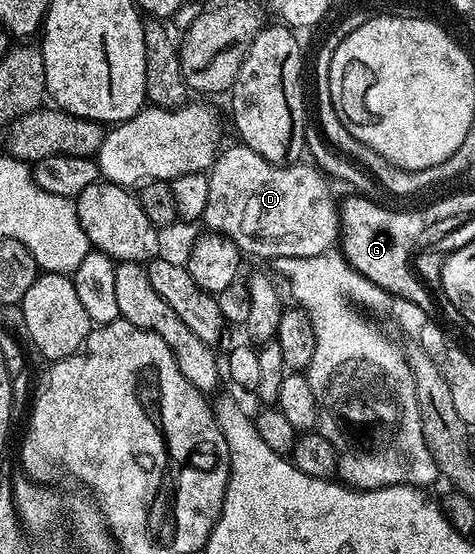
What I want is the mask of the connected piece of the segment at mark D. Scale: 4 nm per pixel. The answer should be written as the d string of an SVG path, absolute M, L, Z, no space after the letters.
M235 143L235 145L227 144L225 148L219 152L213 161L213 165L208 170L208 203L204 207L201 220L206 221L205 228L215 233L223 233L228 239L232 239L232 243L236 243L243 254L254 257L270 257L269 259L279 259L282 257L306 257L312 255L320 255L335 248L336 242L340 237L340 209L334 205L334 197L330 194L327 178L313 164L295 163L293 165L273 165L268 163L268 159L264 159L260 155L256 155L256 151L252 151L247 145Z

